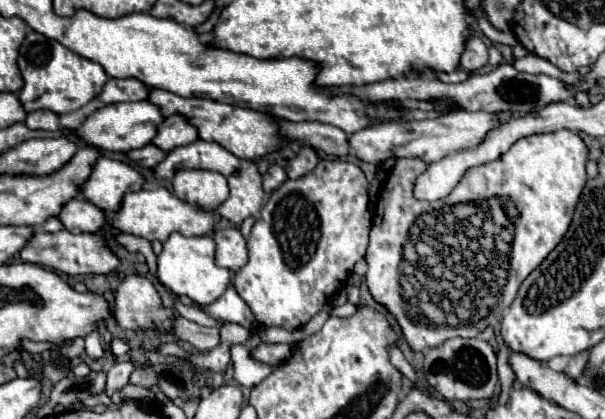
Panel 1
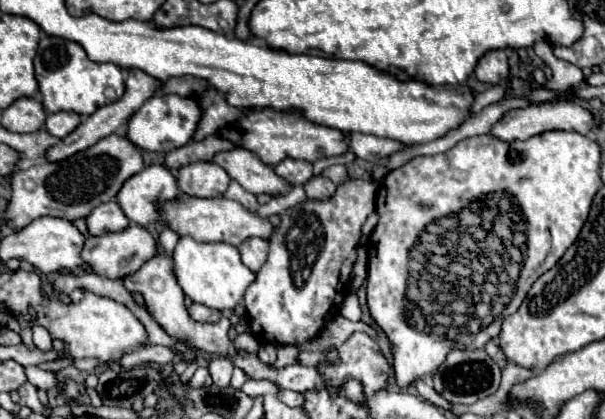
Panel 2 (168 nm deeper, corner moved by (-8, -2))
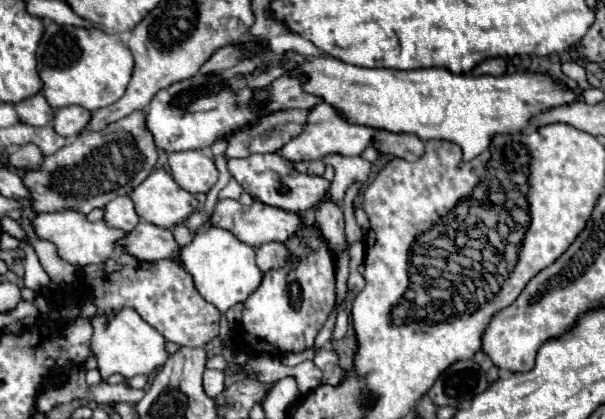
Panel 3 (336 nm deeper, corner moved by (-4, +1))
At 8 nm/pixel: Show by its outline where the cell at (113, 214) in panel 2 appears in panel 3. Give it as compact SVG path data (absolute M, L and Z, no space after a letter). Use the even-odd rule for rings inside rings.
M117 196L115 200L111 200L111 204L107 204L105 208L105 218L103 218L111 228L121 228L121 230L133 230L141 218L135 212L133 200L129 196Z

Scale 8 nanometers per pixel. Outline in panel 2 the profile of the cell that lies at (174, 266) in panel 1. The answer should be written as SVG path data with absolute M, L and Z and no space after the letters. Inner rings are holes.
M191 237L179 239L173 251L173 273L187 297L217 311L233 309L241 303L245 289L255 279L255 273L241 263L237 247L229 243L199 243Z

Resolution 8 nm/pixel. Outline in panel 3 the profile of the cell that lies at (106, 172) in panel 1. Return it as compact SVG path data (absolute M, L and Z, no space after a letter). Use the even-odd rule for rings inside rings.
M153 170L151 176L135 188L131 200L139 216L159 228L173 228L185 222L199 206L199 200L163 170Z

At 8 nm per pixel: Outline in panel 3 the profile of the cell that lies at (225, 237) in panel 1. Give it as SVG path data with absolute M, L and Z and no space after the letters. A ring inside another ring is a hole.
M267 242L257 248L257 266L263 272L283 268L291 260L291 252L281 242Z

